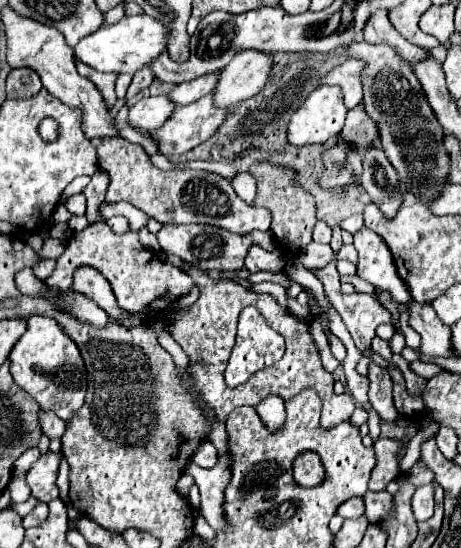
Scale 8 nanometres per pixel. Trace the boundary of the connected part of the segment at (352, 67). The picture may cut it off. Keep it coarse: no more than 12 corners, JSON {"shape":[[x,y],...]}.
{"shape":[[350,59],[334,67],[324,85],[340,85],[346,107],[362,103],[366,63]]}

